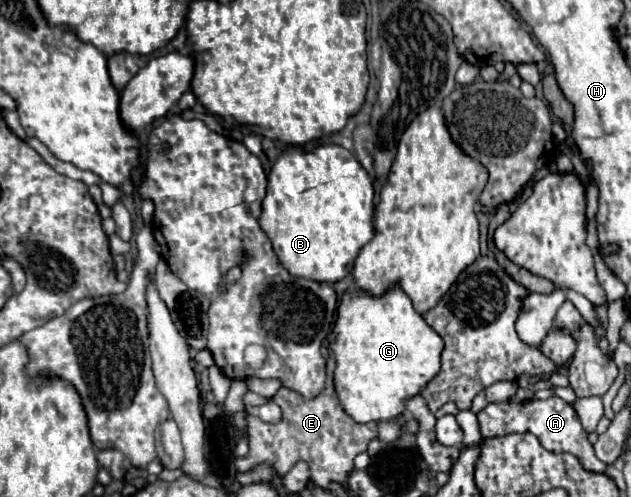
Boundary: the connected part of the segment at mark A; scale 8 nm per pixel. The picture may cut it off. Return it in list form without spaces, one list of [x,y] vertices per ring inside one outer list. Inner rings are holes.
[[[550,397],[546,401],[540,399],[532,399],[526,403],[500,403],[500,405],[488,405],[486,409],[482,409],[478,413],[478,421],[480,421],[480,431],[482,437],[502,437],[502,435],[510,435],[510,433],[534,433],[538,437],[538,441],[542,443],[544,449],[552,451],[552,453],[572,453],[580,459],[580,463],[584,465],[586,471],[594,471],[594,473],[604,473],[606,471],[606,463],[602,463],[592,449],[592,443],[588,441],[588,433],[584,431],[576,411],[564,403],[560,397]]]

